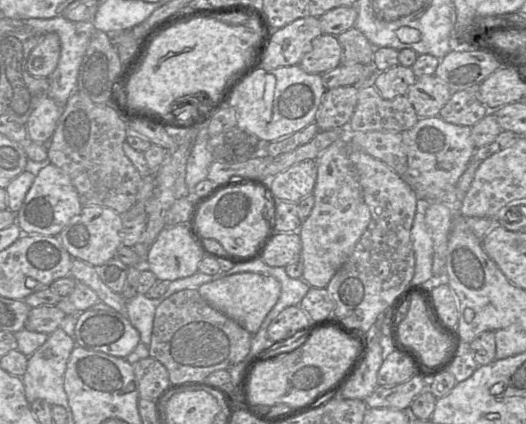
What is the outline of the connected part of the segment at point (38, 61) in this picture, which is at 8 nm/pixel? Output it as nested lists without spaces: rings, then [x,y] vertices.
[[[47,33],[30,52],[27,70],[35,77],[48,78],[56,69],[60,58],[60,39],[56,33]]]

